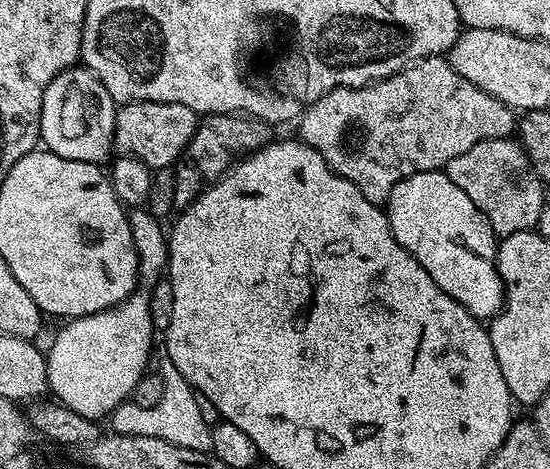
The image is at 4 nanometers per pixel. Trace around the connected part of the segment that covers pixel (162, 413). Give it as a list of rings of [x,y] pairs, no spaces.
[[[169,360],[163,361],[160,373],[164,380],[164,396],[160,396],[160,404],[153,408],[140,408],[140,404],[132,400],[122,402],[108,416],[109,429],[124,436],[156,436],[156,440],[168,440],[168,444],[180,444],[180,448],[209,451],[212,447],[212,426],[206,423],[203,403],[194,387],[180,376],[180,372],[176,372]]]

